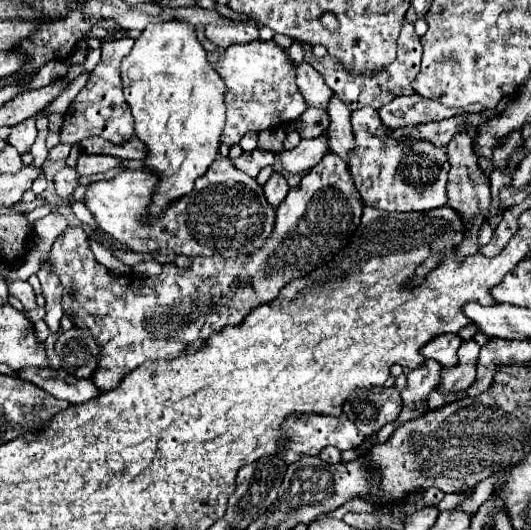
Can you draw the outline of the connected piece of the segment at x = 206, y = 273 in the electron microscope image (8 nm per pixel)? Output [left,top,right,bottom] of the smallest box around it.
[51,153,363,391]

